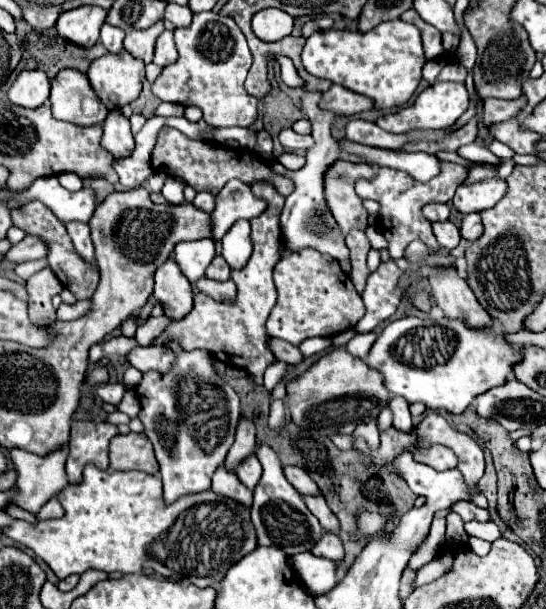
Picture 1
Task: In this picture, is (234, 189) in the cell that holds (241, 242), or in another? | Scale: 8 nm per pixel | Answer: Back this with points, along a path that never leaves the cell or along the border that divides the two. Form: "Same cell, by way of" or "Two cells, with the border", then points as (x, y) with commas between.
Two cells, with the border (221, 241), (223, 239), (223, 236), (225, 236), (225, 234), (233, 227), (233, 224), (237, 223), (237, 220), (247, 219), (250, 221)

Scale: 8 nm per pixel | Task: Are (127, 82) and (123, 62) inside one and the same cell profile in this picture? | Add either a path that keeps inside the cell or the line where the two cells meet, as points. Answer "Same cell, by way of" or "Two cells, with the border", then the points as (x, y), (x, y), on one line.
Same cell, by way of (116, 74)

